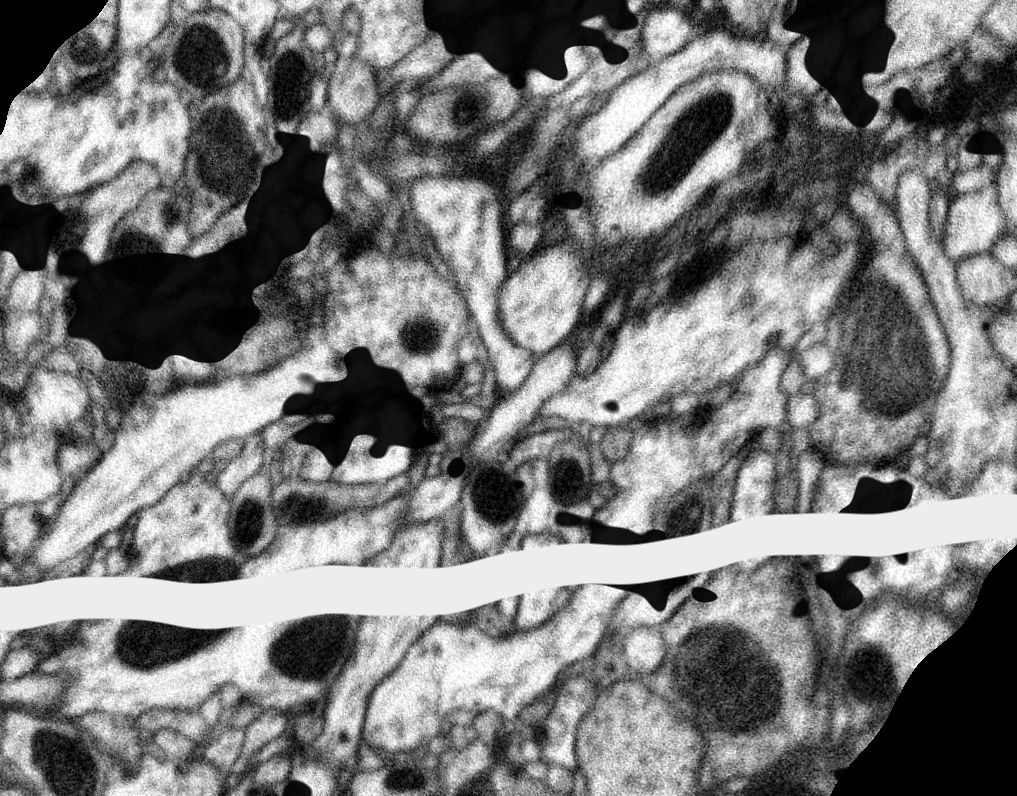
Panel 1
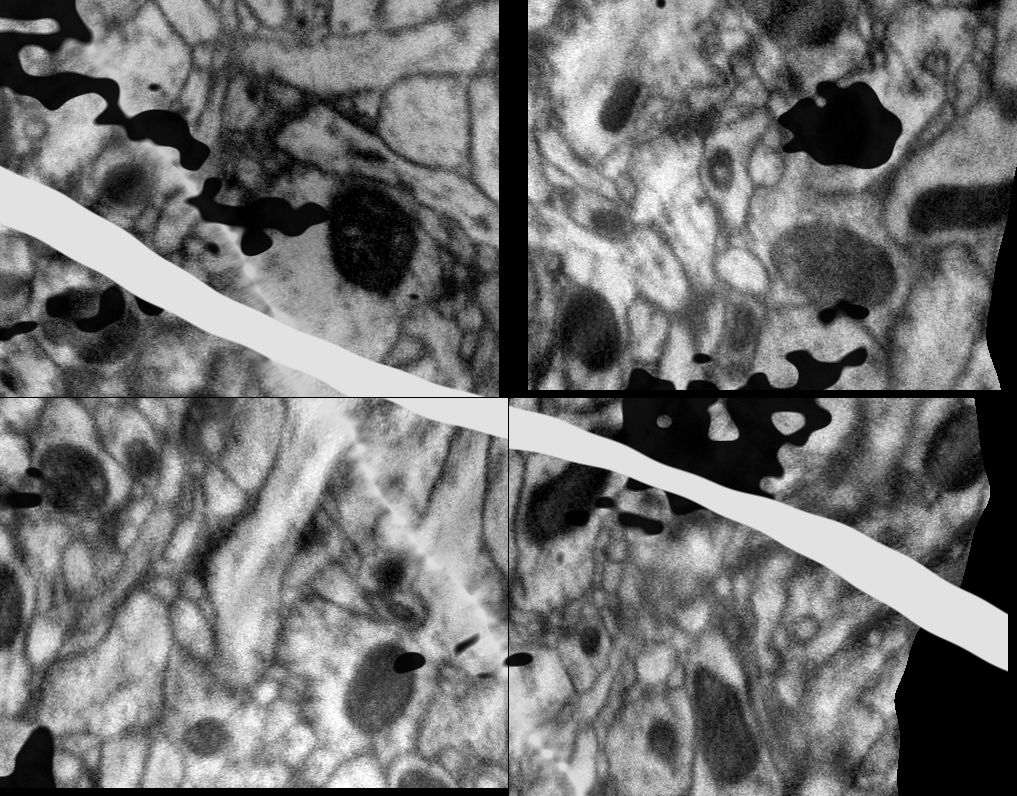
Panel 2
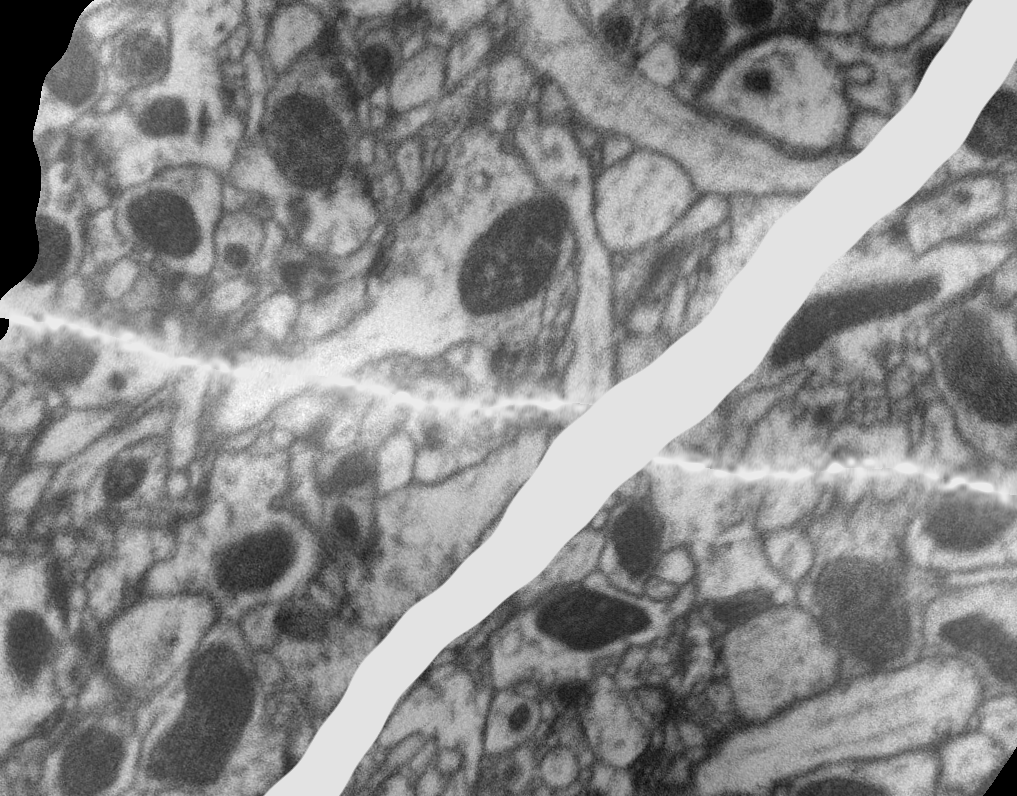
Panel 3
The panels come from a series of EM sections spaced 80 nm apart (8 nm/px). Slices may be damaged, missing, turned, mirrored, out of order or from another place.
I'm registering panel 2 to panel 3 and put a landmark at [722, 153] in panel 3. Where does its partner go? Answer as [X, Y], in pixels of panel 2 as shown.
[459, 32]

